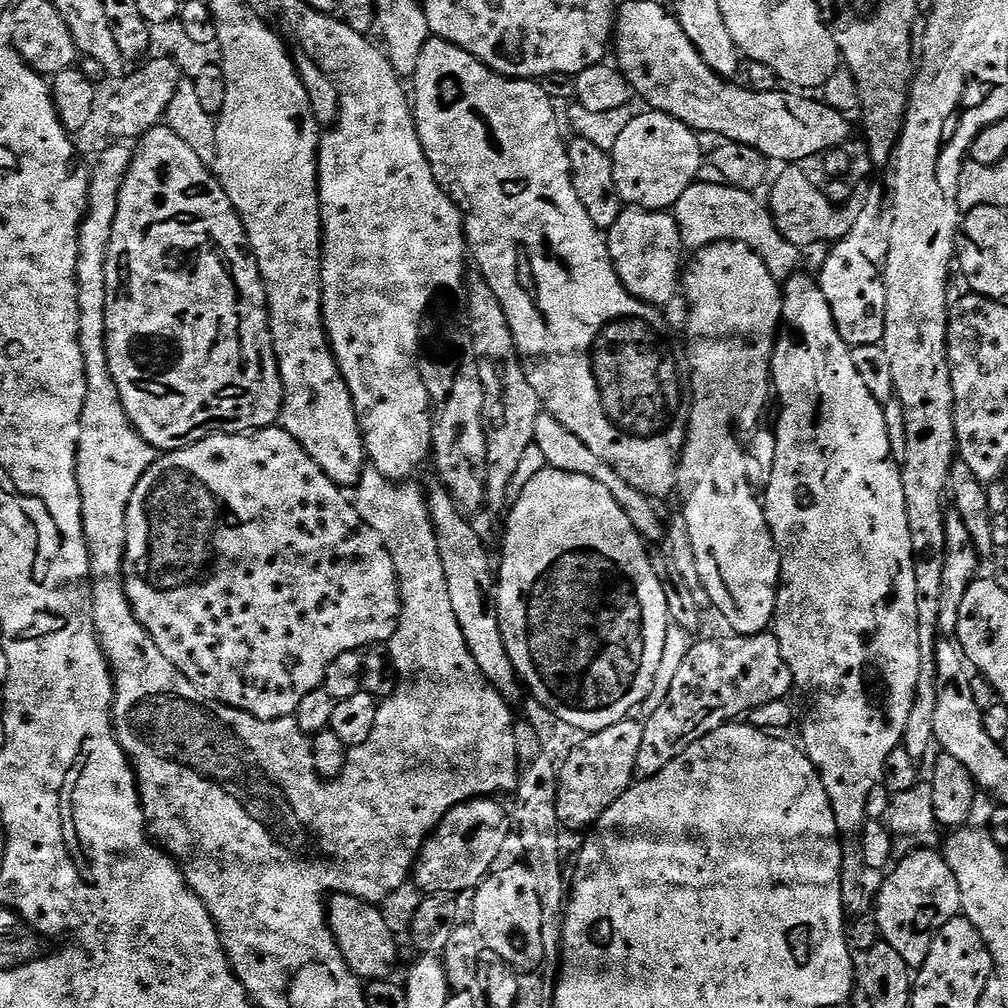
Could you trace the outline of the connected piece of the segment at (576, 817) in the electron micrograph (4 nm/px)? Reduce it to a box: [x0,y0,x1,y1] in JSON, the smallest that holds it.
[556,719,644,829]

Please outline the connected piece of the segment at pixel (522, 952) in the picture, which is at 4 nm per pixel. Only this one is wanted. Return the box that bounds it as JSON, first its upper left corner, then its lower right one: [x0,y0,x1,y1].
[470,863,543,972]

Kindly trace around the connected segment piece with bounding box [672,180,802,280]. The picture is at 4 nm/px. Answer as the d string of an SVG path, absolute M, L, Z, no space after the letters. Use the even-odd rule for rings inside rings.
M695 181L690 185L682 198L678 200L672 209L672 215L679 227L681 245L692 252L697 252L701 248L707 248L711 244L717 244L722 241L738 241L748 248L754 249L759 256L766 262L767 268L772 276L778 280L786 280L797 271L797 264L802 256L801 251L784 239L776 228L775 220L767 205L762 204L757 199L755 193L742 191L725 184L704 183Z

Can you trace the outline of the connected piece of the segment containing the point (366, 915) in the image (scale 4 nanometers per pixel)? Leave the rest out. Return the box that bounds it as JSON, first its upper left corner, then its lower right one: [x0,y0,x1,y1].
[326,894,398,982]

